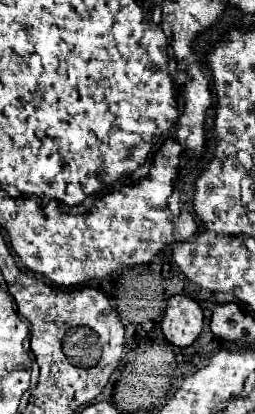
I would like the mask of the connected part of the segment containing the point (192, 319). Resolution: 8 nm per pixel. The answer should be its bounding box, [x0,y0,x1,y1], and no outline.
[162,295,202,347]

